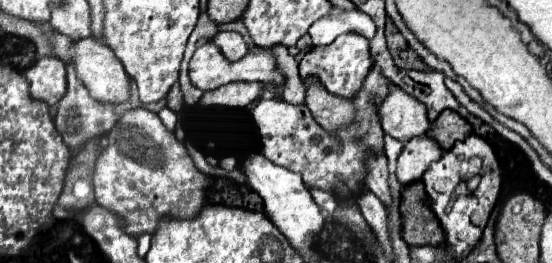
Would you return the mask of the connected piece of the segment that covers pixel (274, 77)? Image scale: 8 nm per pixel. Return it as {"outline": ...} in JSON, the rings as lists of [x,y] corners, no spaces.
{"outline":[[[206,42],[204,46],[196,48],[196,52],[190,60],[190,80],[202,92],[220,88],[220,86],[230,84],[230,82],[260,82],[264,86],[264,90],[270,90],[274,86],[284,86],[286,76],[278,70],[276,54],[272,50],[258,52],[258,54],[250,52],[250,62],[228,62],[226,56],[212,42]]]}

